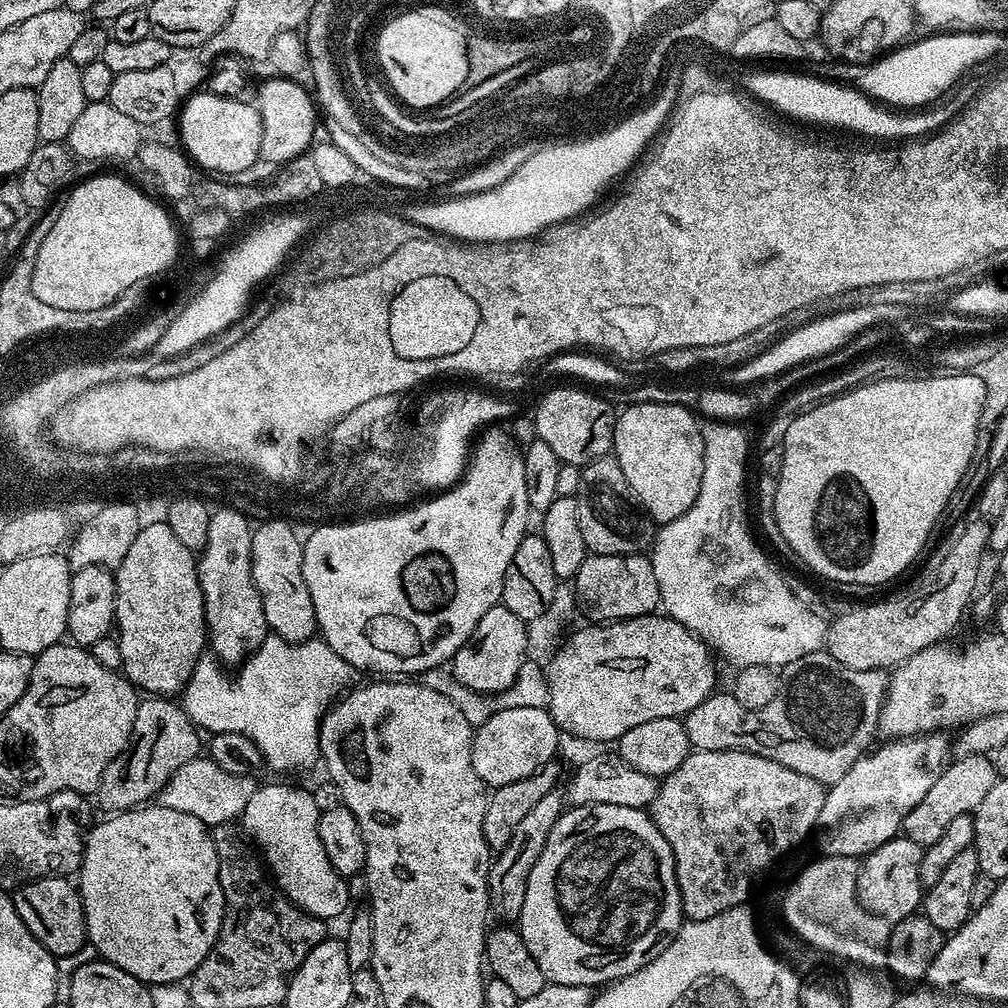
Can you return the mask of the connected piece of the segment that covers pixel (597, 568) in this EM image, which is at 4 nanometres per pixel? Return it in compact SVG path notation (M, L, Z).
M589 554L582 566L578 566L574 589L576 607L588 622L611 622L651 616L661 607L658 582L654 578L654 566L651 559L644 554Z

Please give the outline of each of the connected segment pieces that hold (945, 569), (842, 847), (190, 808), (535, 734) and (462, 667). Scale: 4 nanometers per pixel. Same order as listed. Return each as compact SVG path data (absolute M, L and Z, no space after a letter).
M975 518L956 536L956 541L948 548L948 553L940 560L940 565L932 572L929 580L921 582L917 588L909 590L905 596L897 600L880 600L877 604L864 604L861 608L852 608L844 612L836 621L826 628L826 651L842 666L850 666L850 670L891 670L906 658L918 654L918 650L926 650L931 644L938 644L949 639L948 636L960 624L964 616L964 607L973 603L976 592L976 579L980 576L980 563L984 560L984 552L989 551L989 521Z
M944 732L908 737L905 740L884 742L881 748L873 747L867 754L858 757L854 766L838 778L824 793L822 814L814 832L814 841L825 856L869 856L882 842L890 842L903 829L906 814L922 802L930 786L942 775L950 763L950 740Z
M197 758L186 762L186 766L178 766L166 786L162 786L158 804L161 808L182 810L182 814L194 814L194 818L209 826L226 824L243 817L246 802L250 802L250 794L254 794L258 787L254 781L252 776L239 776L222 770L222 766L210 758Z
M514 706L513 708L496 708L492 713L485 715L483 724L479 725L475 729L472 738L472 765L474 766L474 774L478 774L480 781L484 783L489 789L495 790L502 786L510 786L510 782L518 782L518 778L530 778L530 774L537 772L542 766L553 763L554 757L552 756L556 752L556 747L560 744L562 739L562 733L559 728L556 727L554 718L548 713L547 708L535 708L534 706Z
M504 603L495 604L493 608L486 610L486 614L482 614L478 626L474 626L474 634L470 634L468 641L452 657L451 675L462 686L475 692L505 692L514 682L514 678L518 678L518 670L525 660L526 638L526 621L518 618L518 614L514 614L514 610L510 610Z

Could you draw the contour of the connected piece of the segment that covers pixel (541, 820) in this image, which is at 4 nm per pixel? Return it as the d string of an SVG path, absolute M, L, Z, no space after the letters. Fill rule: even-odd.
M559 787L551 788L538 803L518 822L514 834L510 834L510 842L502 851L495 853L492 868L488 871L488 907L491 915L500 922L519 921L522 914L522 902L526 902L526 882L530 878L530 870L534 870L534 862L538 862L538 854L542 854L542 846L546 846L546 838L550 838L550 830L554 830L554 822L566 810L566 796Z

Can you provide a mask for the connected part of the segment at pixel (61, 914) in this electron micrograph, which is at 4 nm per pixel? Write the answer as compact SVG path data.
M43 876L19 885L11 893L14 910L18 910L18 918L26 922L26 930L30 930L48 953L57 958L74 954L88 944L84 907L77 885L70 881L68 876Z

